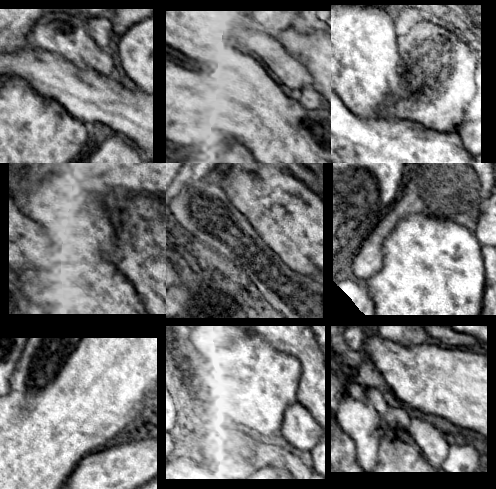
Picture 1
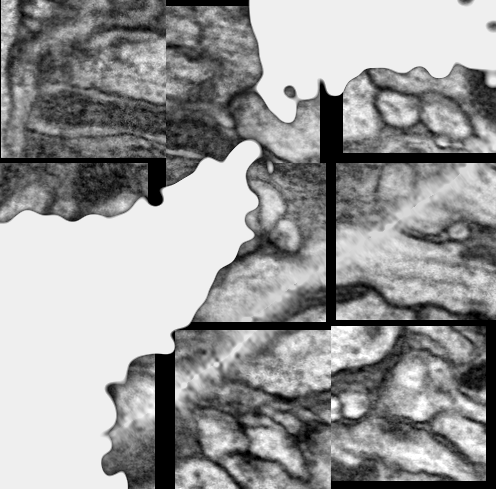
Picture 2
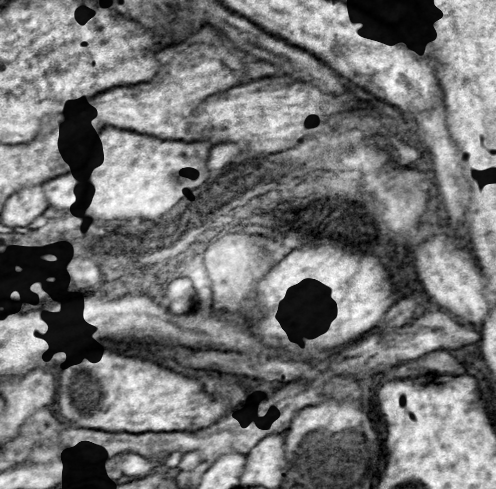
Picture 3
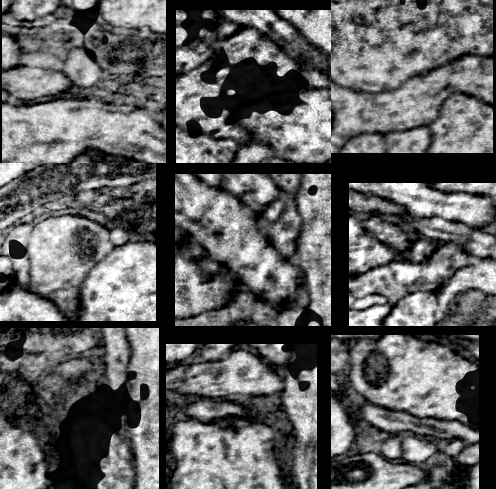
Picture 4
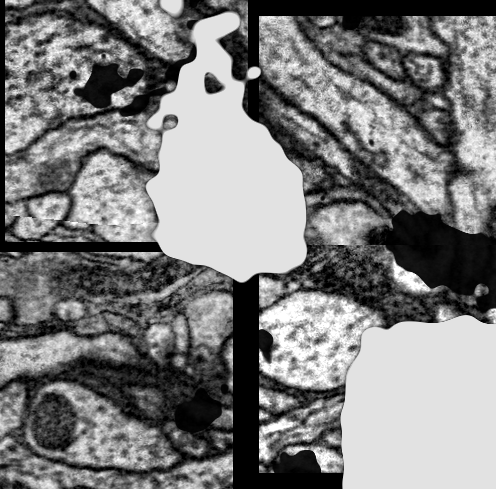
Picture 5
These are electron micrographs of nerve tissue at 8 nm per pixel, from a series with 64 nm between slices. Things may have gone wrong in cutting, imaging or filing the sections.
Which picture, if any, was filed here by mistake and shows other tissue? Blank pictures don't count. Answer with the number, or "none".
none

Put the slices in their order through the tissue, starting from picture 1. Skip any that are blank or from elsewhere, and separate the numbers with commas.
1, 2, 4, 3, 5

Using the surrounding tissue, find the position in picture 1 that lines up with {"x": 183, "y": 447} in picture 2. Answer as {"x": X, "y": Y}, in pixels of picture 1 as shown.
{"x": 464, "y": 216}

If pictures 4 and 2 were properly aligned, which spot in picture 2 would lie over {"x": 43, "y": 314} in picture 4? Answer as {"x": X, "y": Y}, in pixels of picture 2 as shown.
{"x": 242, "y": 276}

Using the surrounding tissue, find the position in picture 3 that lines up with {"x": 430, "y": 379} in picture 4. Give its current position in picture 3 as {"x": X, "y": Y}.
{"x": 139, "y": 394}

